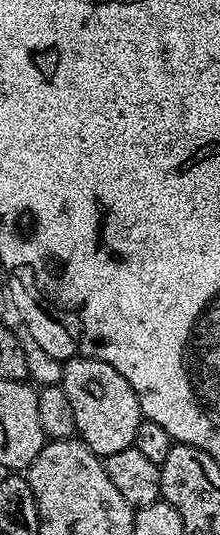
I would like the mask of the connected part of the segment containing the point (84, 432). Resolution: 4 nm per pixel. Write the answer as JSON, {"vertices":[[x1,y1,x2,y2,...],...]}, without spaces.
{"vertices":[[72,356,61,365,60,385,75,414,76,435,96,456,104,458,134,447,137,427,143,419,141,407,135,390,131,390,127,378,115,366,90,356]]}

